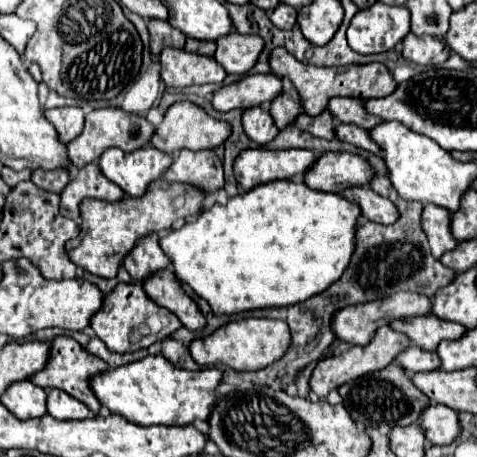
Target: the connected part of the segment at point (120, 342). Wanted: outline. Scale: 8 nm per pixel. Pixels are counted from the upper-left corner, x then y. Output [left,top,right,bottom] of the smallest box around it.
[90,282,182,354]

